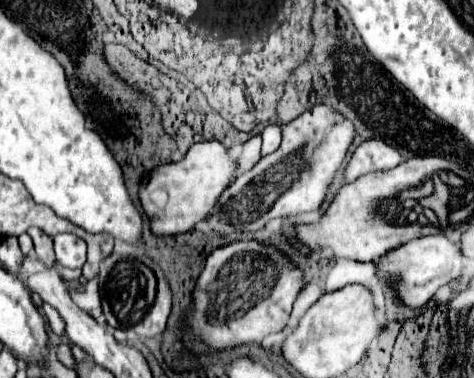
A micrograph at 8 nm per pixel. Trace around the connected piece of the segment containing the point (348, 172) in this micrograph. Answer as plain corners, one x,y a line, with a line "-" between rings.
381,139
365,141
353,151
353,155
345,167
345,181
351,183
365,173
393,169
397,163
401,163
401,155
391,145
387,145

